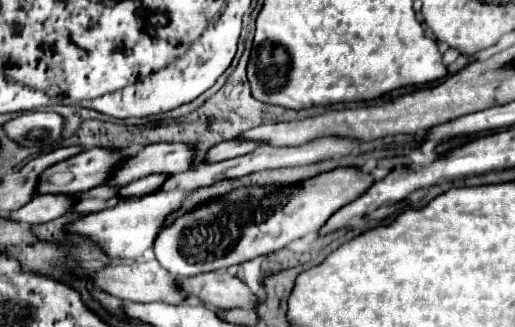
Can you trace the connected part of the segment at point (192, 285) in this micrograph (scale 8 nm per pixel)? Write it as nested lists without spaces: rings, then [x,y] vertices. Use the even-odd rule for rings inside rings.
[[[209,272],[179,282],[185,296],[199,300],[207,308],[257,308],[259,298],[229,272]]]

